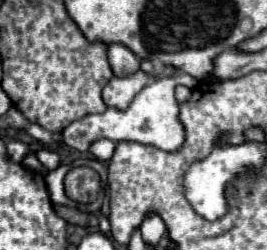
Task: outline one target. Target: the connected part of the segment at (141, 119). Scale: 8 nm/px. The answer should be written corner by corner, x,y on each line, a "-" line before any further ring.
185,73
157,78
157,80
149,82
133,98
133,102
127,106
127,110
107,108
101,114
89,114
89,116
73,122
71,126
67,126
63,130
63,142
79,152
85,152
95,140
101,140
101,138
109,138
115,142
133,140
133,142
157,146
167,152
175,152
181,148
181,144
185,140
185,130
183,130
183,124
179,122
179,104
175,100
173,92
175,92
175,86
184,85
193,89
197,84
199,82
196,79

